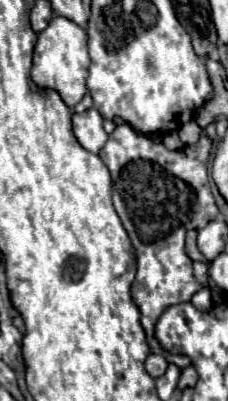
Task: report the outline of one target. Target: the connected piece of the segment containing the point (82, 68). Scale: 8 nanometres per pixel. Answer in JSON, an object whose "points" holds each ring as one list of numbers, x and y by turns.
{"points":[[54,16,44,32,38,34,38,42,34,48,34,64,32,64,32,80,38,86,56,90,62,100,74,108,82,96,86,94,86,76,88,76,90,56,86,52,86,30,74,24,68,18]]}

